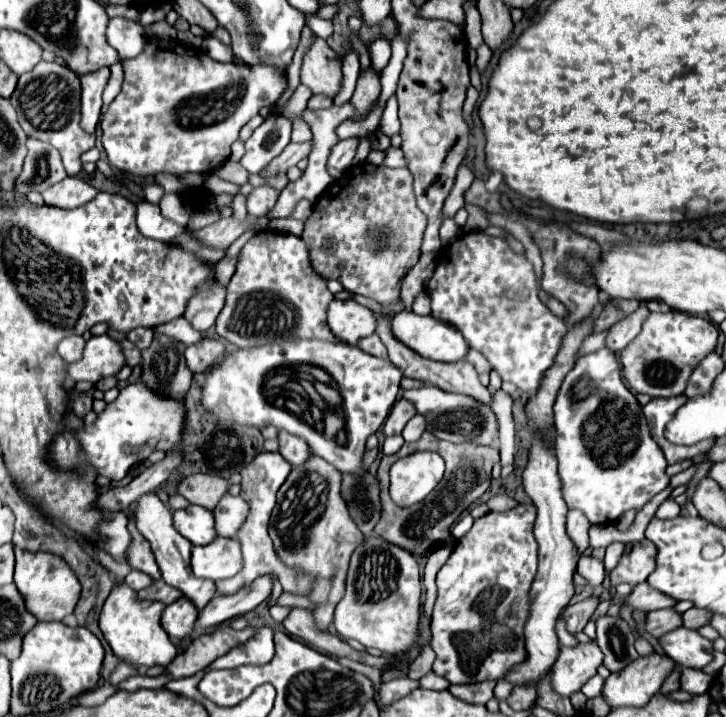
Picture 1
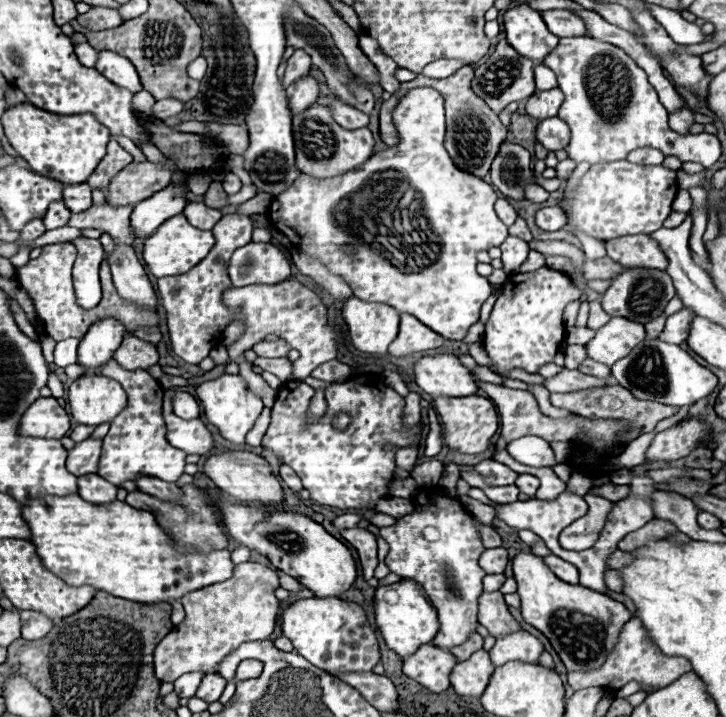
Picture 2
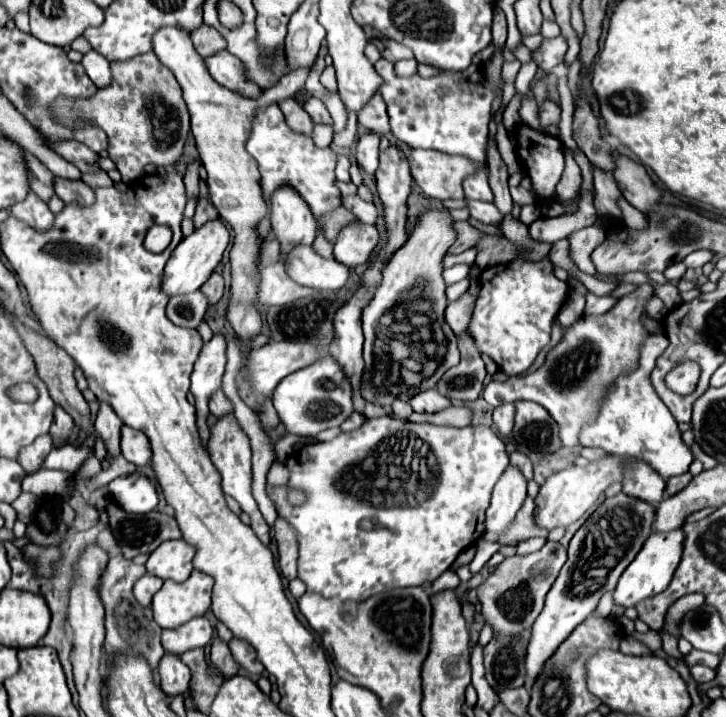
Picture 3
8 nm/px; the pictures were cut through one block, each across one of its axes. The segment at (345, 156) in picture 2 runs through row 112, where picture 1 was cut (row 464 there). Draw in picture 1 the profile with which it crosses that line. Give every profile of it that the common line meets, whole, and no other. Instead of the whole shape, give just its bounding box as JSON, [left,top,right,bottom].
[268,454,364,630]

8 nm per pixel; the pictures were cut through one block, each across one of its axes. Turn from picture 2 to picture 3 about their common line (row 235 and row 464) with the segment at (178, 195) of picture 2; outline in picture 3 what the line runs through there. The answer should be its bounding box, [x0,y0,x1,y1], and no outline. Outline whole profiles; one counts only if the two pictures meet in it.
[120,426,152,466]

